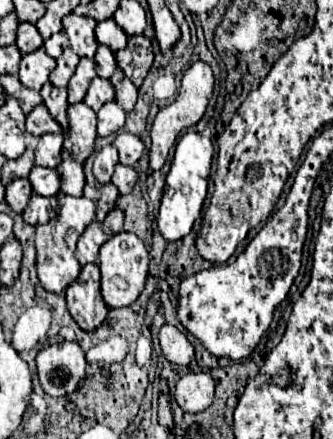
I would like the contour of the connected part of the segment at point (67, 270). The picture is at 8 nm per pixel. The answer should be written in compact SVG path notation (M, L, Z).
M60 193L58 195L58 215L50 219L46 225L36 227L36 269L38 269L38 281L40 285L50 293L62 293L68 285L76 281L80 275L80 263L74 257L76 241L86 229L88 223L94 221L96 205L86 197L70 197Z

